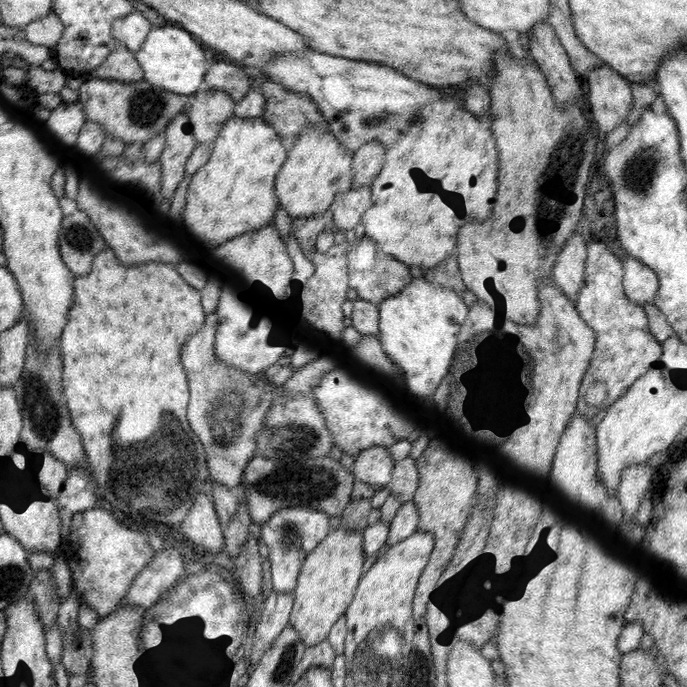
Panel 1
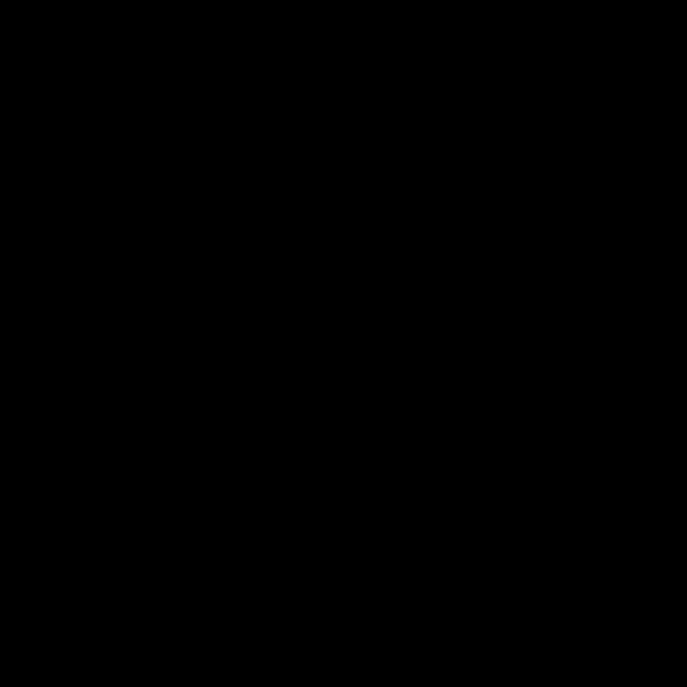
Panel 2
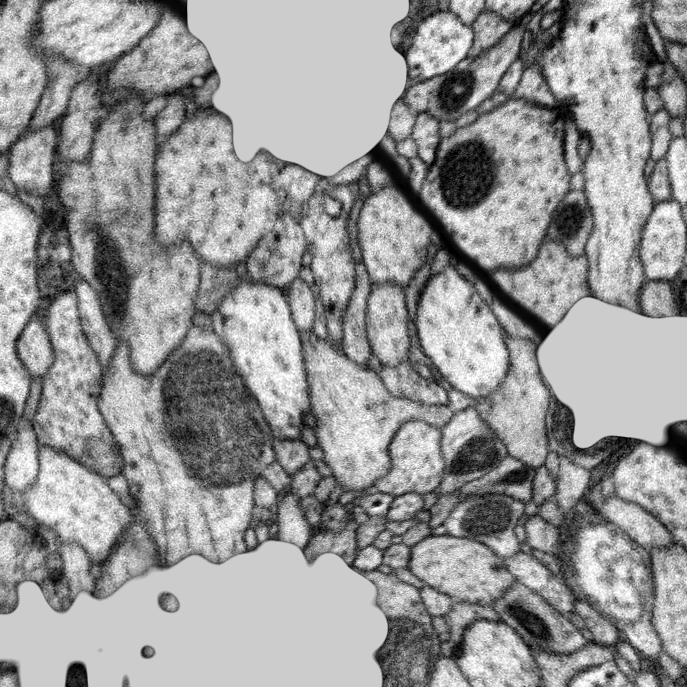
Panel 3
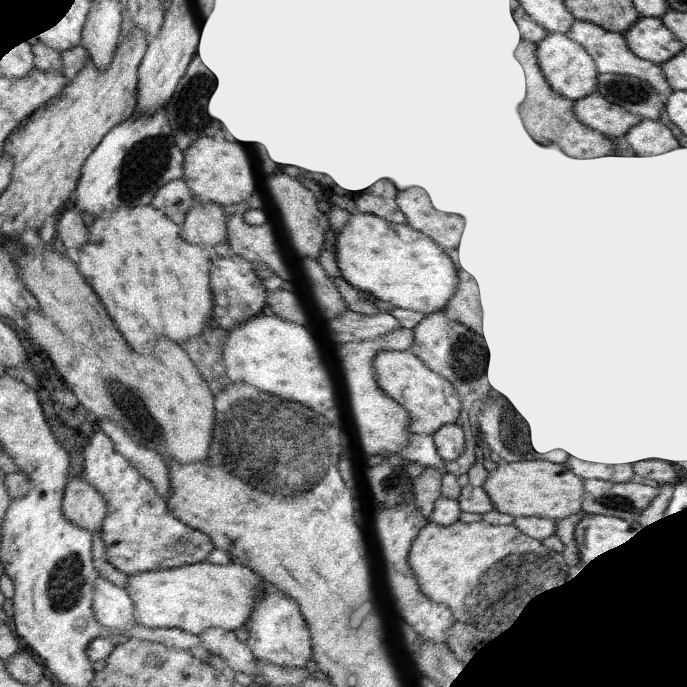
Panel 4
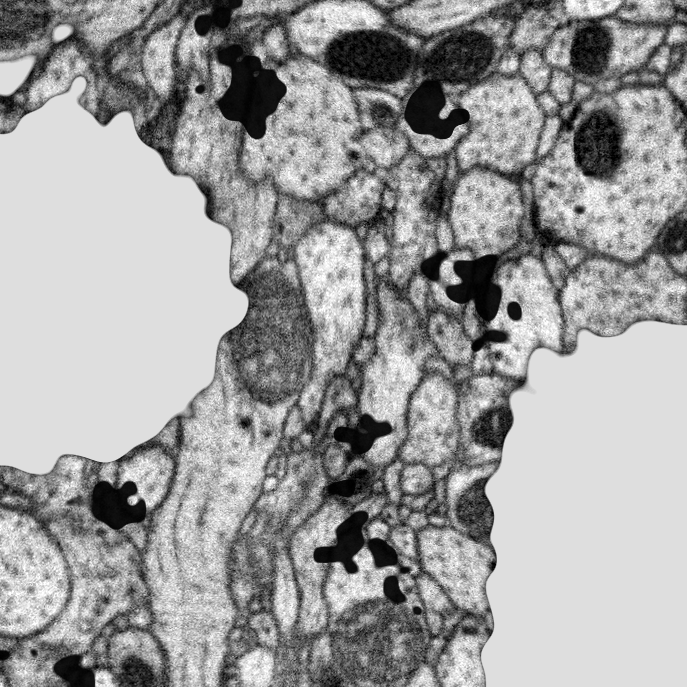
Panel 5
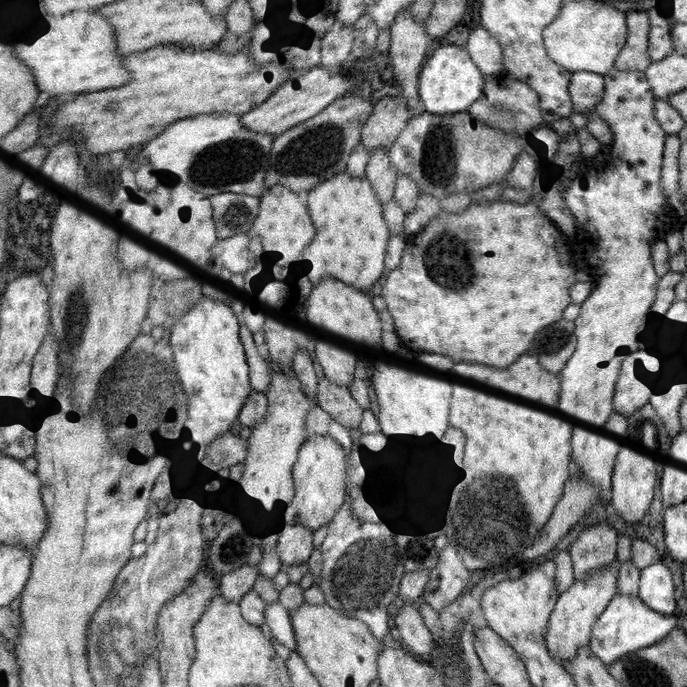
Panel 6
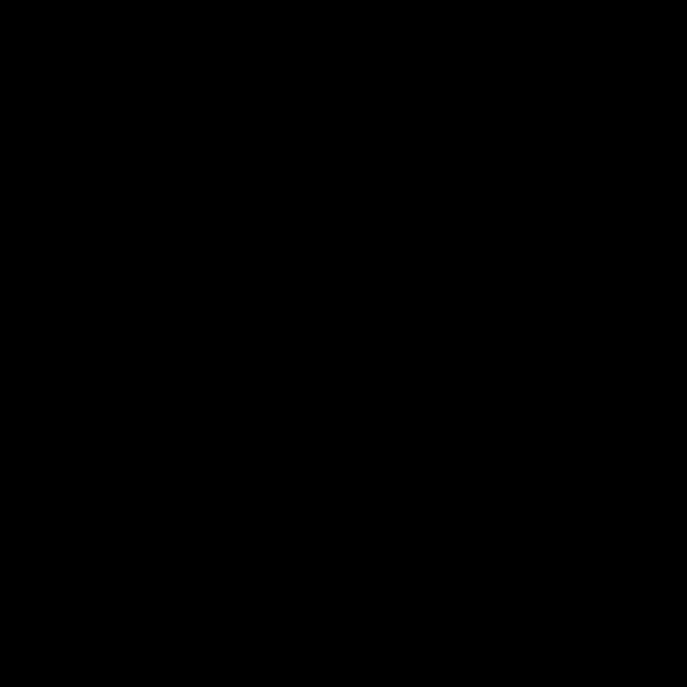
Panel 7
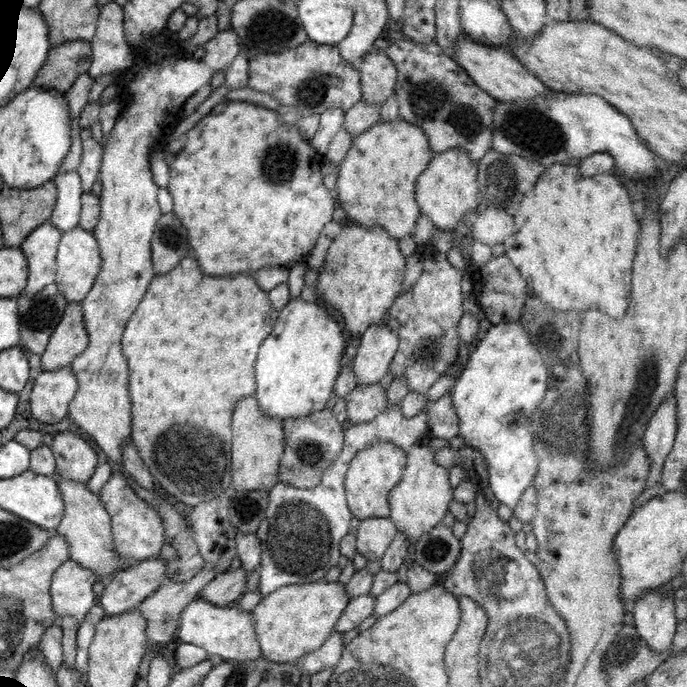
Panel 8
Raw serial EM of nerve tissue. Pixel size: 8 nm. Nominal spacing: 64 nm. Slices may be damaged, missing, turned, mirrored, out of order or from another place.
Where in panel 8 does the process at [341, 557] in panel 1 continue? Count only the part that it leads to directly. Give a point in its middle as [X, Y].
[293, 620]

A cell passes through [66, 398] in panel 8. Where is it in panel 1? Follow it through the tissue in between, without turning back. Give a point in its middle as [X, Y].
[1, 426]

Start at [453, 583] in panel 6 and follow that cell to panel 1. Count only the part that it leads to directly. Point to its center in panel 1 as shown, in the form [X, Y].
[203, 526]

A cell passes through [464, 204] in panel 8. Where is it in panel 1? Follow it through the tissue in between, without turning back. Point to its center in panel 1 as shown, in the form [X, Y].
[316, 172]

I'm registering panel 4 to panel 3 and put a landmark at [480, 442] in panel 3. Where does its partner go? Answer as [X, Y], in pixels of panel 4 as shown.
[463, 346]

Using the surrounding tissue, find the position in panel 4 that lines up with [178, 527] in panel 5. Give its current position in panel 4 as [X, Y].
[343, 641]

